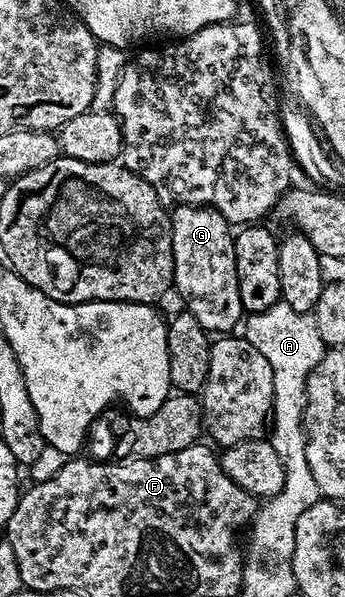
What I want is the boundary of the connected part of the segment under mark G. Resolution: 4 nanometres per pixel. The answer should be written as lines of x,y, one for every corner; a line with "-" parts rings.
176,205
169,214
173,236
173,283
174,293
183,297
186,313
197,316
197,324
212,335
223,336
235,325
242,323
245,311
241,304
241,288
237,284
237,256
235,255
235,234
229,223
210,206

